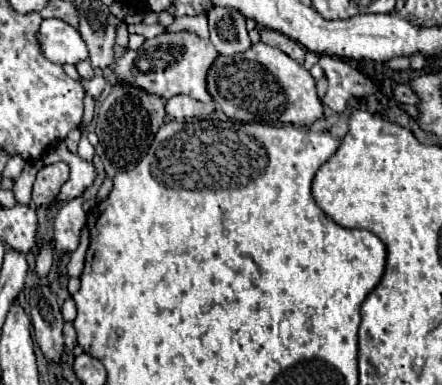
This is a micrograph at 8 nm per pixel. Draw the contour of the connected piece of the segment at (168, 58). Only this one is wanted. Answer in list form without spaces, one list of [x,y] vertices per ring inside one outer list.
[[[167,32],[145,40],[139,50],[127,50],[115,62],[115,80],[117,84],[133,84],[135,88],[153,92],[153,96],[161,96],[165,100],[175,94],[185,94],[201,102],[211,102],[205,76],[215,58],[217,50],[209,40],[189,32]]]

